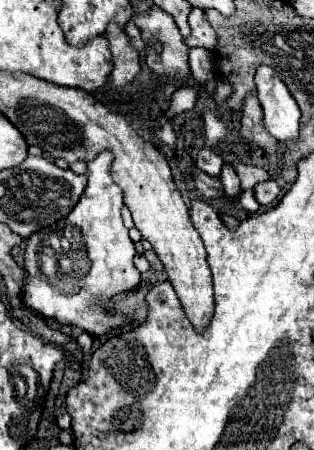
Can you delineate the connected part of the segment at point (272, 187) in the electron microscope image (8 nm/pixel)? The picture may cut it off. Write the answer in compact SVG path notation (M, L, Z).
M267 179L267 181L263 181L263 183L257 183L253 191L255 191L255 197L257 197L257 201L259 201L261 205L271 205L273 201L277 201L279 185L277 185L277 181Z

